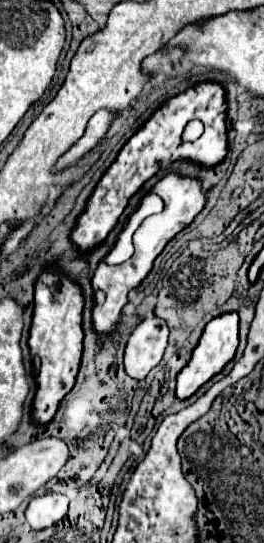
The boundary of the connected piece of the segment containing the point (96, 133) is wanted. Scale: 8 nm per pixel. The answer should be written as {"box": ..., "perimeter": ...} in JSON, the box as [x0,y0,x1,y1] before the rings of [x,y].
{"box":[54,109,114,171],"perimeter":[[[100,109],[90,121],[88,121],[88,127],[84,131],[84,135],[78,139],[78,143],[74,143],[74,147],[70,147],[60,159],[58,163],[54,165],[54,171],[64,171],[68,167],[72,167],[82,155],[86,155],[90,149],[94,149],[102,139],[106,139],[106,133],[108,129],[112,127],[114,123],[114,113],[108,111],[108,109]]]}

